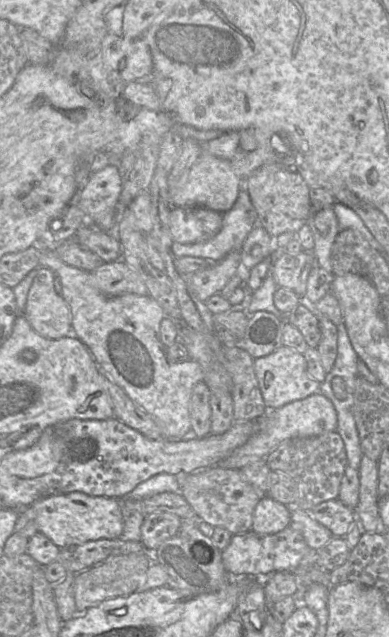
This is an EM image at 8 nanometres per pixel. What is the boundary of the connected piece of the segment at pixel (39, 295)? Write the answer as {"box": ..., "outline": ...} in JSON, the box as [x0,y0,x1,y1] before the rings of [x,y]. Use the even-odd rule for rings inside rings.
{"box":[23,267,72,339],"outline":[[[47,267],[36,269],[38,270],[37,275],[28,291],[23,316],[30,326],[45,338],[60,339],[66,337],[72,331],[72,313],[68,303],[55,291],[55,272]]]}

